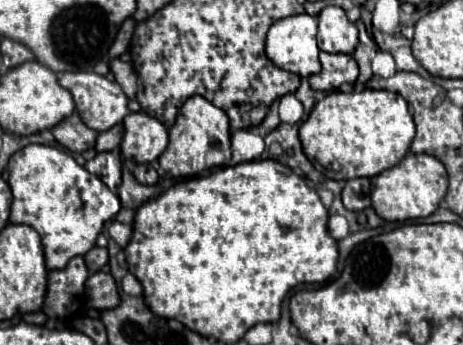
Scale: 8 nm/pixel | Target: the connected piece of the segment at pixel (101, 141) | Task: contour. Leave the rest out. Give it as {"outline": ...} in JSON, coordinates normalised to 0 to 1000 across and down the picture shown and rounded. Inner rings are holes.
{"outline":[[[253,359],[240,377],[210,388],[210,423],[205,429],[210,429],[210,441],[240,441],[240,435],[257,429],[261,406],[266,406],[266,359]]]}

